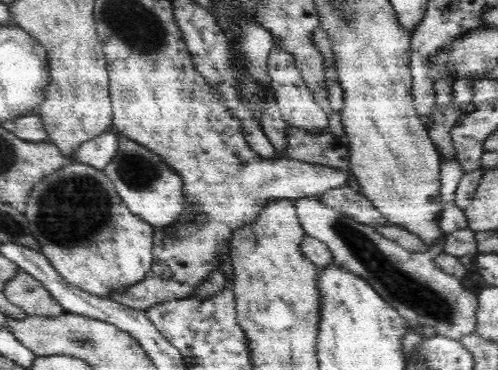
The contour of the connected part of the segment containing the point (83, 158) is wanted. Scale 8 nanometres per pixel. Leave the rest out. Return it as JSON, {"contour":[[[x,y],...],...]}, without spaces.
{"contour":[[[108,131],[80,144],[73,154],[73,160],[102,170],[116,156],[118,147],[118,137]]]}

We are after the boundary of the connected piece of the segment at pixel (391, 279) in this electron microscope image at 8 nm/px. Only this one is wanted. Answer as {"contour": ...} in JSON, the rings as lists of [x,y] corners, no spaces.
{"contour":[[[315,196],[300,197],[294,202],[300,225],[307,236],[324,242],[339,268],[366,280],[409,324],[430,326],[438,335],[452,340],[460,340],[475,332],[478,294],[464,288],[462,280],[437,268],[434,261],[436,256],[444,253],[445,239],[435,243],[428,252],[411,252],[380,235],[375,227],[342,215]]]}

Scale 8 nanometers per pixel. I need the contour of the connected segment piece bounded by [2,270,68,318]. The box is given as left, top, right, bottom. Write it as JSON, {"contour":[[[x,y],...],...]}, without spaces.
{"contour":[[[20,270],[15,278],[4,287],[2,293],[13,305],[32,316],[60,316],[66,310],[44,286],[30,274]]]}

